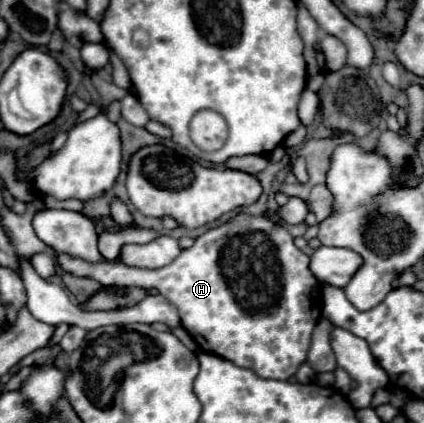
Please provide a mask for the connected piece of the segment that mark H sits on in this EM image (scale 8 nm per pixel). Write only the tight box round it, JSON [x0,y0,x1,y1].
[55,213,321,379]

